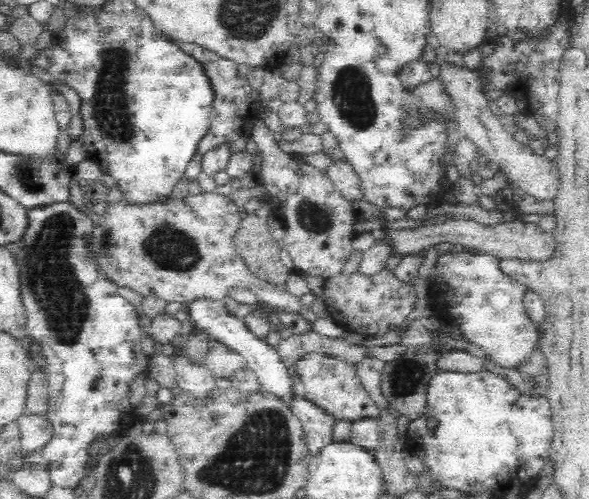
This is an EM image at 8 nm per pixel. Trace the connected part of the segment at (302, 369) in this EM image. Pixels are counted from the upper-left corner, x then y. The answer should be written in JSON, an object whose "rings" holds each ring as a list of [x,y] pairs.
{"rings":[[[313,351],[296,362],[296,373],[301,381],[301,393],[307,400],[335,416],[337,420],[355,423],[365,418],[375,418],[380,407],[371,399],[356,374],[356,368],[335,356]]]}

